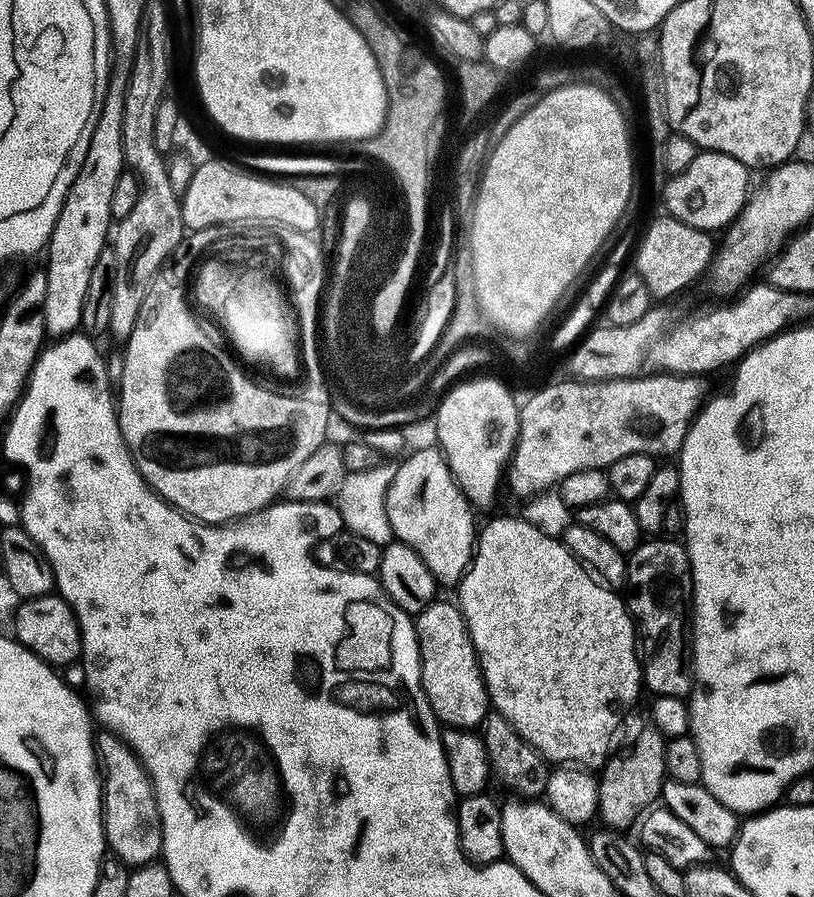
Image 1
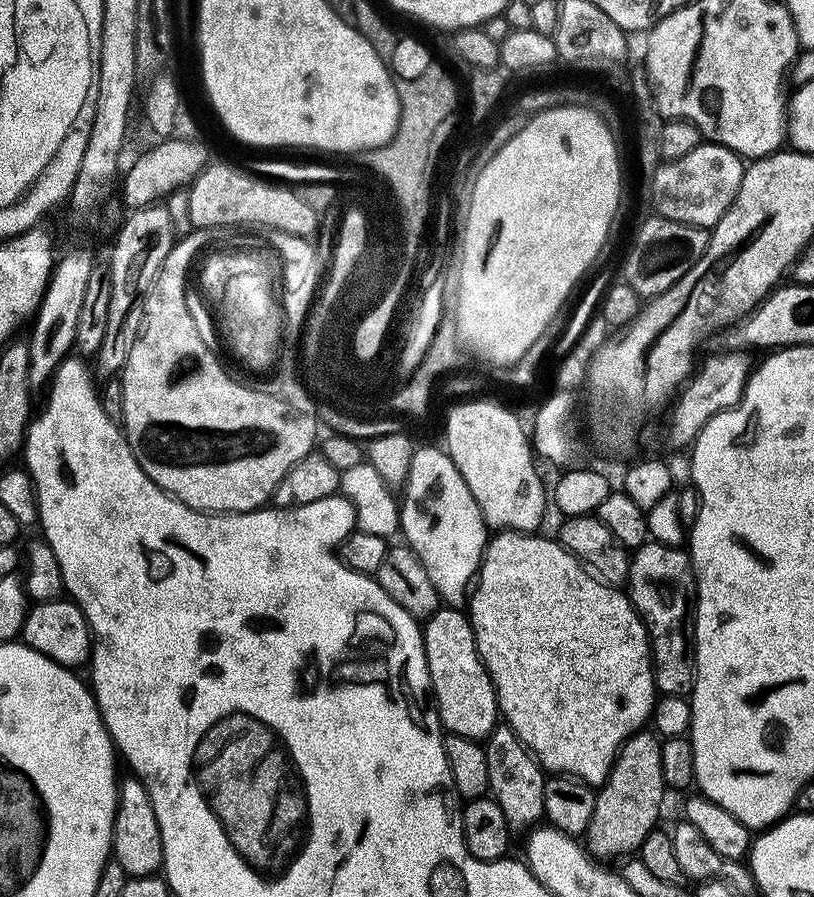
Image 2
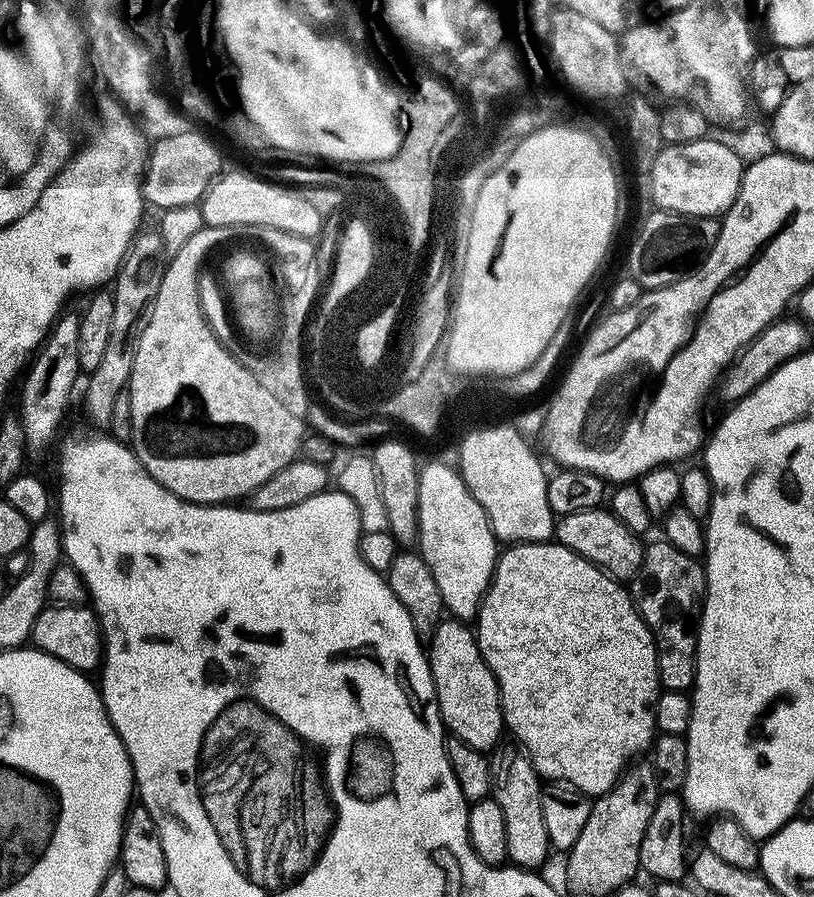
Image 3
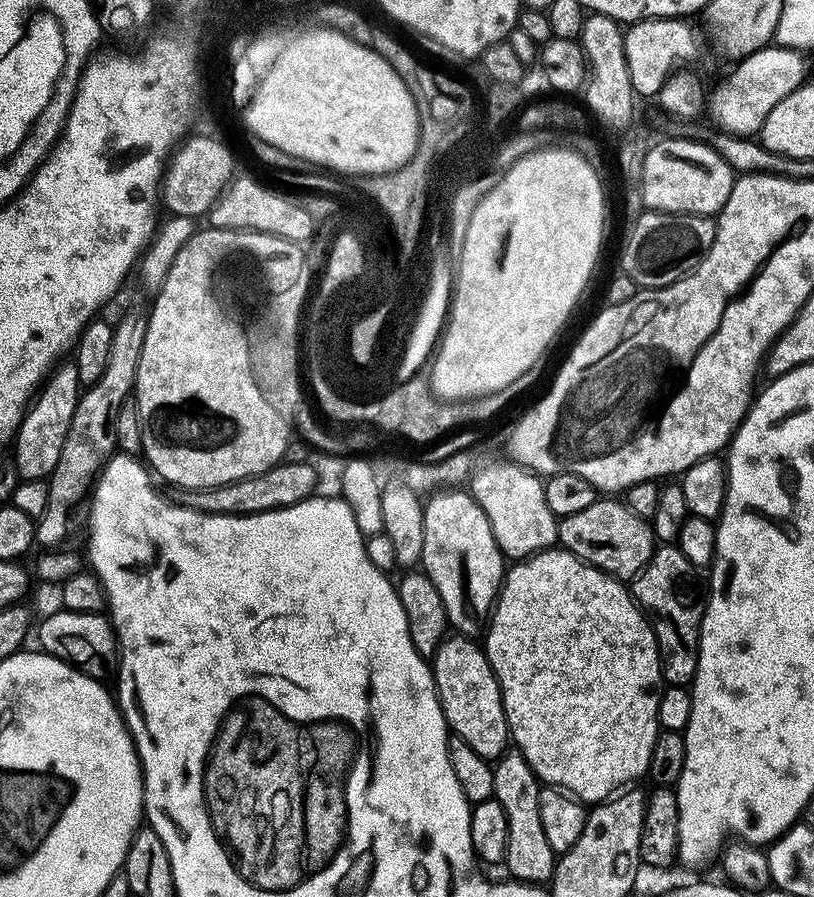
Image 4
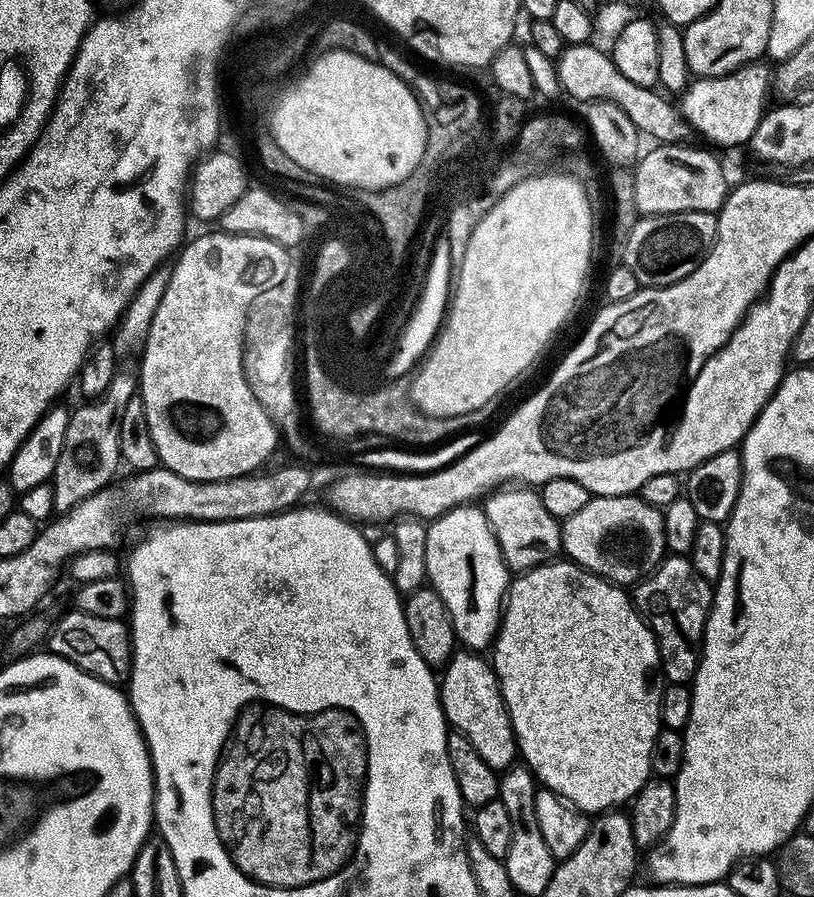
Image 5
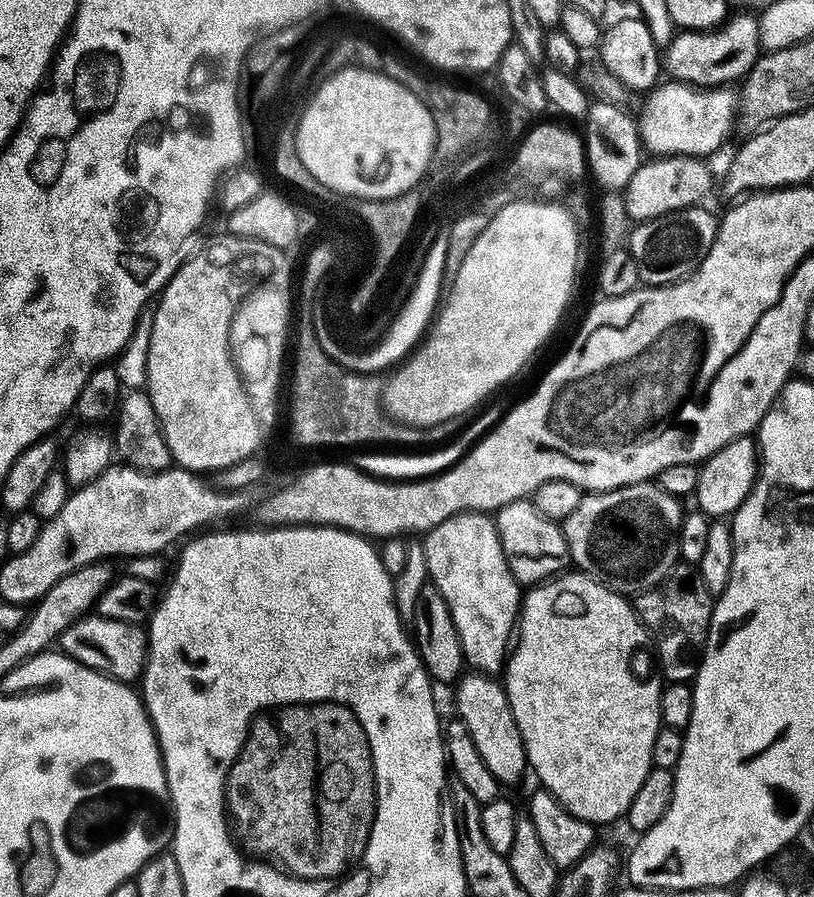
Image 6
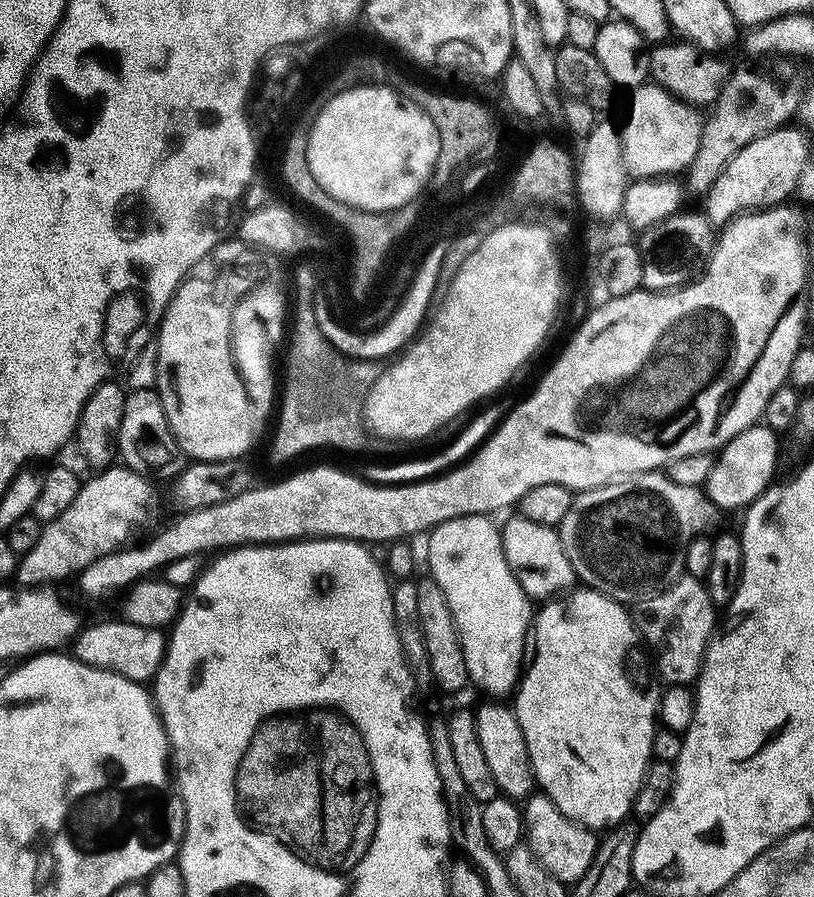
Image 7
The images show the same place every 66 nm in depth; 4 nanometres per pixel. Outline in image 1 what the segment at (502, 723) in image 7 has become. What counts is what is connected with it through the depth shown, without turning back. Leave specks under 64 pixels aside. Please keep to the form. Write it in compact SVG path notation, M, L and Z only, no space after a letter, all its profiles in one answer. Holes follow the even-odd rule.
M435 602L415 617L414 623L420 647L422 682L437 720L450 728L479 729L490 715L490 701L463 612L455 603Z

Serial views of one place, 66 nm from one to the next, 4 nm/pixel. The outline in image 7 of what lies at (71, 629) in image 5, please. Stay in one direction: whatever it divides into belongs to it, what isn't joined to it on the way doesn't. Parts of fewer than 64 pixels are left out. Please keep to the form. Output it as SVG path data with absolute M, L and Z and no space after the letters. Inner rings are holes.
M125 620L85 627L74 642L75 657L92 668L117 673L136 683L151 683L164 664L167 637L161 630L148 629Z

